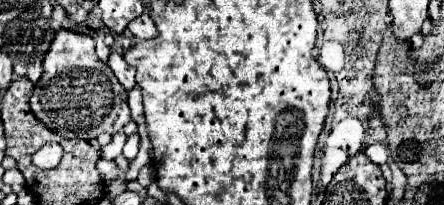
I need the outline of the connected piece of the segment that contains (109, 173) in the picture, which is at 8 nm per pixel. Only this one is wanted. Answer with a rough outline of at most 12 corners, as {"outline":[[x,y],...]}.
{"outline":[[97,162],[97,170],[105,182],[117,178],[115,162]]}

